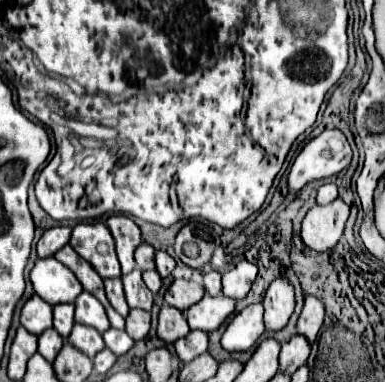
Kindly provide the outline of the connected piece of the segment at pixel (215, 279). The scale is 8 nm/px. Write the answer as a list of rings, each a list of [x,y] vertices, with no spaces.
[[[211,270],[203,276],[203,288],[205,288],[205,294],[209,296],[219,296],[221,294],[221,274]]]

